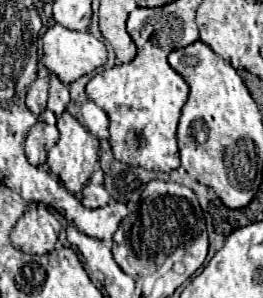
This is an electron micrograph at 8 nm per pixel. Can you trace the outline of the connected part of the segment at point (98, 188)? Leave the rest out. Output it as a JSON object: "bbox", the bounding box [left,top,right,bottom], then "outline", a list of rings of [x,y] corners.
{"bbox":[82,183,110,207],"outline":[[[88,183],[84,189],[82,189],[82,205],[84,207],[104,207],[108,203],[110,195],[108,191],[102,187],[102,185],[94,185],[94,183]]]}

